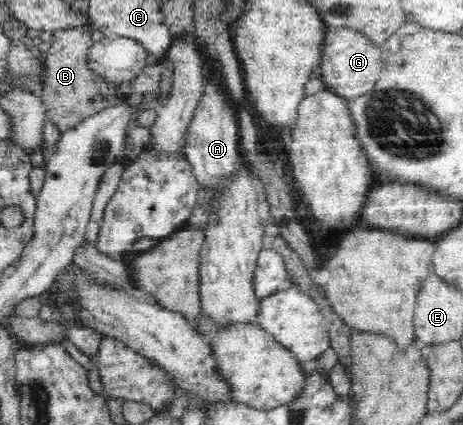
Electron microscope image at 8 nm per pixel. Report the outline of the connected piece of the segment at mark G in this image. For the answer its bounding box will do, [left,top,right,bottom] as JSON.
[318,27,382,101]

